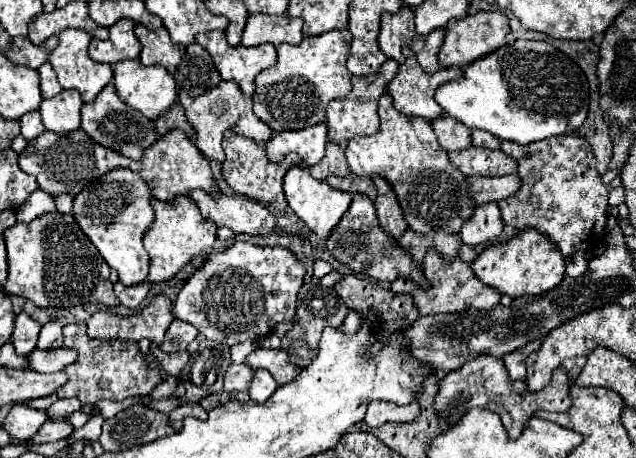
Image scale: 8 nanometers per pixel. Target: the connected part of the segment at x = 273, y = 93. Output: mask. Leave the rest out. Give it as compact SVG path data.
M331 30L321 36L305 36L301 44L281 44L277 48L279 60L275 66L263 70L255 78L255 94L253 94L253 112L257 118L267 122L271 130L301 130L303 126L313 126L319 122L325 122L325 108L329 100L343 98L351 90L351 74L345 66L349 56L349 42L351 32L345 30Z

